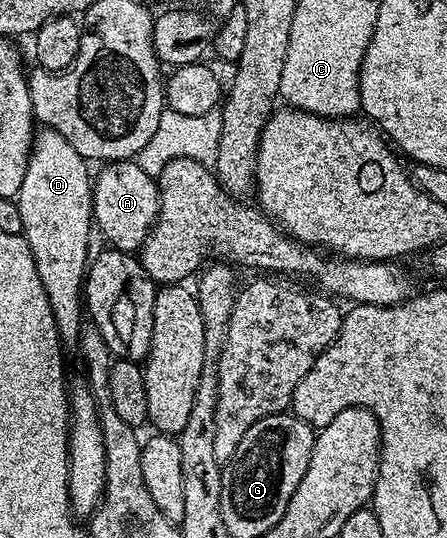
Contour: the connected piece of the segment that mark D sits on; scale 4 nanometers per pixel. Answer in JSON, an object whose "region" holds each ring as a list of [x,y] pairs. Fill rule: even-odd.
{"region":[[[43,128],[37,134],[36,140],[30,150],[30,158],[28,159],[28,171],[24,171],[24,183],[20,183],[20,191],[16,198],[16,204],[20,211],[20,223],[22,224],[21,236],[26,238],[28,247],[32,251],[32,259],[36,263],[36,271],[40,275],[40,283],[44,283],[44,291],[48,295],[48,303],[52,309],[52,319],[55,320],[56,331],[58,338],[63,343],[77,342],[78,338],[82,336],[84,328],[84,282],[86,279],[86,271],[88,268],[88,258],[90,253],[90,229],[92,233],[92,218],[94,215],[94,187],[92,184],[92,169],[85,157],[80,155],[80,151],[76,151],[76,147],[72,147],[72,143],[68,143],[68,139],[64,139],[64,135],[60,135],[60,131],[55,129]]]}

